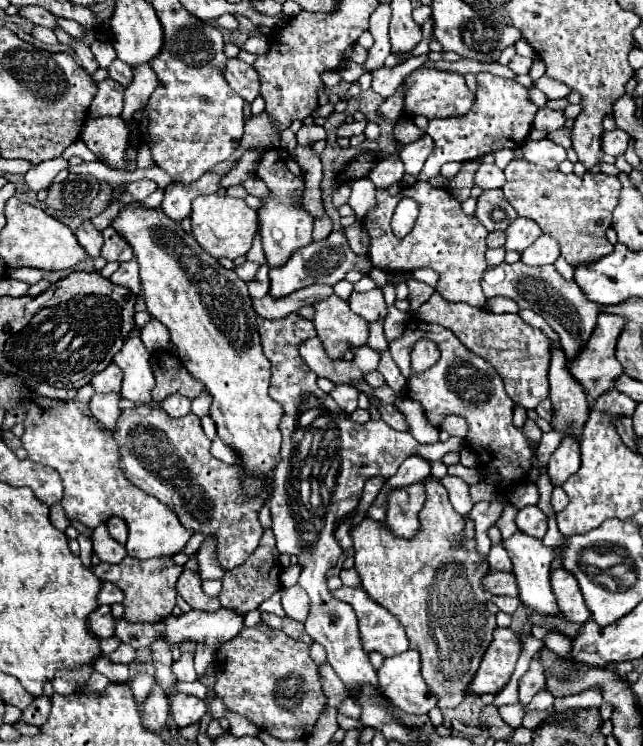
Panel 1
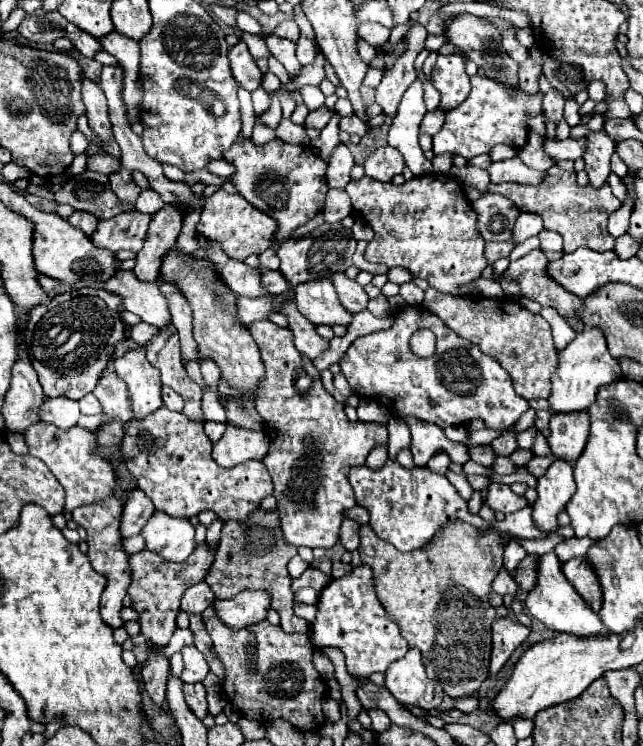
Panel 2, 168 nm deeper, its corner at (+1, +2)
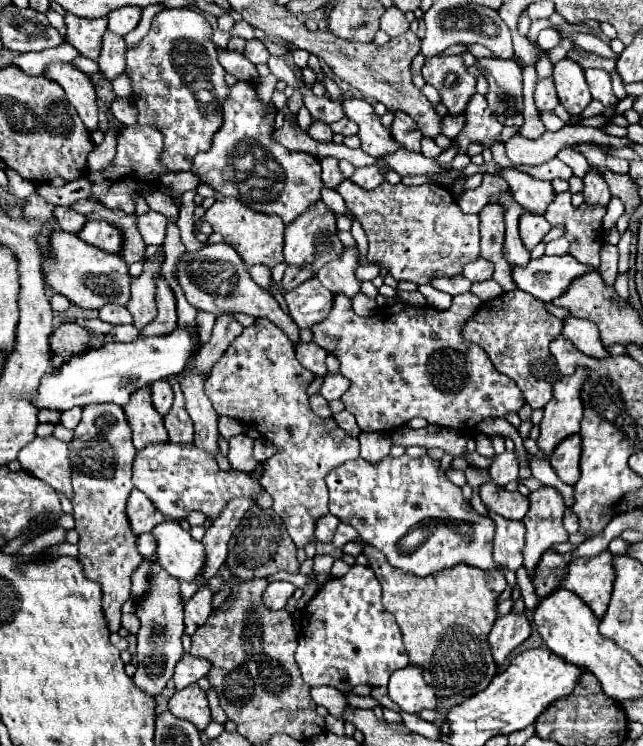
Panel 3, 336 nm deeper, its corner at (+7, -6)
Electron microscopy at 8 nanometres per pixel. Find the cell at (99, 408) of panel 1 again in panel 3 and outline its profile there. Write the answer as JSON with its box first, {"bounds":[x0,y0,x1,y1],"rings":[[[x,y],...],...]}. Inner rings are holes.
{"bounds":[60,407,82,429],"rings":[[[74,407],[74,409],[64,411],[60,415],[60,425],[64,425],[66,429],[76,429],[76,425],[80,423],[80,413],[82,413],[80,407]]]}

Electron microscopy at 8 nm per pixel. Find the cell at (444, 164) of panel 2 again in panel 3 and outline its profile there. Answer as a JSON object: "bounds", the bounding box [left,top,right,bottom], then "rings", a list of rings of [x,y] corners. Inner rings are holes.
{"bounds":[422,137,442,159],"rings":[[[422,137],[422,155],[428,155],[430,159],[434,159],[440,153],[442,153],[442,149],[434,143],[434,137]]]}

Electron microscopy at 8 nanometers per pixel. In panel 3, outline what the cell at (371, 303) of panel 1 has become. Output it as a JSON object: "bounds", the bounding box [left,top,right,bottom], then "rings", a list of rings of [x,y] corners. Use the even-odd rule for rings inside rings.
{"bounds":[316,247,362,297],"rings":[[[344,247],[340,259],[326,263],[316,273],[316,277],[332,293],[344,293],[346,297],[354,297],[360,291],[360,285],[362,285],[354,275],[356,267],[358,267],[358,249],[356,247],[352,247],[352,249]]]}

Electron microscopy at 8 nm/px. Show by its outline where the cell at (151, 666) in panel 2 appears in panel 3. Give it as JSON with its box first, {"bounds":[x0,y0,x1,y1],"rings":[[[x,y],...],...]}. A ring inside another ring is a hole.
{"bounds":[134,561,184,695],"rings":[[[156,561],[150,567],[150,587],[136,603],[136,615],[140,619],[138,631],[138,669],[134,675],[134,683],[146,691],[148,695],[158,695],[168,679],[172,679],[172,671],[176,663],[182,659],[182,635],[184,635],[184,601],[178,587],[178,579],[172,579]]]}

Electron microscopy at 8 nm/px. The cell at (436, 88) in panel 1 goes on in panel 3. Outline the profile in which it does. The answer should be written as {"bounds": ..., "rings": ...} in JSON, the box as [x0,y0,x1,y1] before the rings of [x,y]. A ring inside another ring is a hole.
{"bounds":[422,55,476,115],"rings":[[[438,55],[428,59],[422,67],[422,77],[438,89],[450,115],[464,113],[468,99],[476,93],[476,77],[468,73],[460,55]]]}

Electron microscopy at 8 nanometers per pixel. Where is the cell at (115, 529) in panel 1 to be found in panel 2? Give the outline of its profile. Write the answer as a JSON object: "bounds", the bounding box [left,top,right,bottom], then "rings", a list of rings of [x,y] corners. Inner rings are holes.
{"bounds":[120,489,154,537],"rings":[[[134,489],[122,511],[120,535],[122,537],[138,535],[152,513],[154,513],[154,503],[140,489]]]}

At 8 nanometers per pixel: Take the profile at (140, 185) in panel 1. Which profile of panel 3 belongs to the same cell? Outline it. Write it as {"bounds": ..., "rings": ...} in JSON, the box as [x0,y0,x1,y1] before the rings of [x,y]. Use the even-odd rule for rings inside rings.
{"bounds":[138,211,168,245],"rings":[[[150,211],[138,217],[138,231],[146,245],[162,245],[166,227],[168,227],[168,219],[156,211]]]}

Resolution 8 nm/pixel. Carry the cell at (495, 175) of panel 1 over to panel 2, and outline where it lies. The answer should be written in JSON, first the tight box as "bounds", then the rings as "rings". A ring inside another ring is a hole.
{"bounds":[488,157,542,183],"rings":[[[520,157],[504,159],[498,163],[492,163],[488,167],[490,181],[492,183],[504,183],[504,181],[518,181],[518,183],[540,183],[542,171],[534,171],[528,165],[520,161]]]}

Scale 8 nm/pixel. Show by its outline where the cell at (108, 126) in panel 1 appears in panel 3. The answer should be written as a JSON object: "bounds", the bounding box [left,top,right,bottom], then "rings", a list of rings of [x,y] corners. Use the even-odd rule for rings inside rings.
{"bounds":[44,61,98,131],"rings":[[[52,61],[46,65],[44,75],[52,81],[56,81],[70,101],[70,105],[76,107],[80,119],[84,125],[94,131],[98,127],[98,105],[96,105],[96,91],[86,73],[82,73],[72,63],[64,61]]]}

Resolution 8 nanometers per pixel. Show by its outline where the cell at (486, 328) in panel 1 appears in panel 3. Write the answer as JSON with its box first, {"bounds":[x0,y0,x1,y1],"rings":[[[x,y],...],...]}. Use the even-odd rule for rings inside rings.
{"bounds":[464,289,562,409],"rings":[[[520,289],[502,293],[500,299],[484,303],[464,325],[464,337],[488,353],[494,367],[520,387],[532,409],[542,409],[552,399],[552,385],[560,379],[556,361],[548,349],[552,339],[558,335],[562,335],[562,321],[546,311],[544,301]]]}

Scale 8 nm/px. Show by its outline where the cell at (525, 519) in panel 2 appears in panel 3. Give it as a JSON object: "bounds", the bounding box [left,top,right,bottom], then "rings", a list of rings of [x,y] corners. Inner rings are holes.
{"bounds":[326,453,516,585],"rings":[[[406,453],[402,457],[386,455],[376,463],[358,457],[332,469],[326,475],[326,483],[330,489],[330,513],[352,525],[364,543],[380,549],[388,563],[402,573],[428,577],[464,563],[478,569],[500,569],[510,585],[516,583],[516,573],[502,569],[492,557],[494,521],[472,509],[462,497],[462,489],[440,469],[440,461],[428,453],[416,459]],[[430,523],[434,523],[434,527],[418,549],[402,547],[402,539],[412,529]]]}

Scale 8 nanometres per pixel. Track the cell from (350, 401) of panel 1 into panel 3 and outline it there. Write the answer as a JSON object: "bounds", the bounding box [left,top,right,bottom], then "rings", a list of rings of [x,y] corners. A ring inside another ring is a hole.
{"bounds":[320,373,348,401],"rings":[[[326,373],[324,375],[324,381],[322,381],[322,387],[320,387],[320,395],[326,399],[326,401],[332,401],[332,399],[340,399],[346,391],[348,391],[348,379],[344,379],[344,375],[338,375],[338,373]]]}

